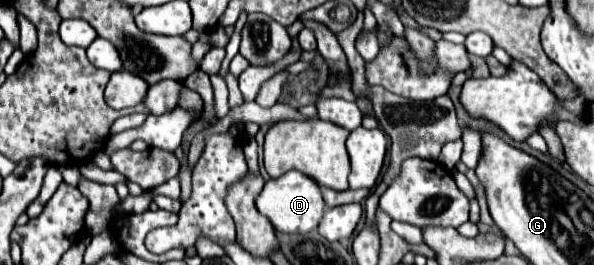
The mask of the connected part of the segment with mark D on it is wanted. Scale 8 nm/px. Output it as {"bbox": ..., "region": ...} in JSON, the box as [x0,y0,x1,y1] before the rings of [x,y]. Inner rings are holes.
{"bbox":[257,171,325,233],"region":[[[289,171],[277,179],[269,179],[263,187],[263,191],[257,197],[257,209],[273,223],[275,231],[281,233],[307,233],[317,229],[323,211],[325,201],[321,197],[321,187],[311,181],[307,175],[299,171]]]}

